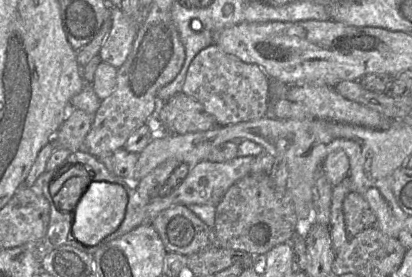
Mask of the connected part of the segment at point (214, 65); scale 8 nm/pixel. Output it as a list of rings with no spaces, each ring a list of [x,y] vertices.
[[[214,44],[194,57],[187,70],[182,92],[199,102],[219,125],[253,121],[271,114],[269,77],[265,71]]]

